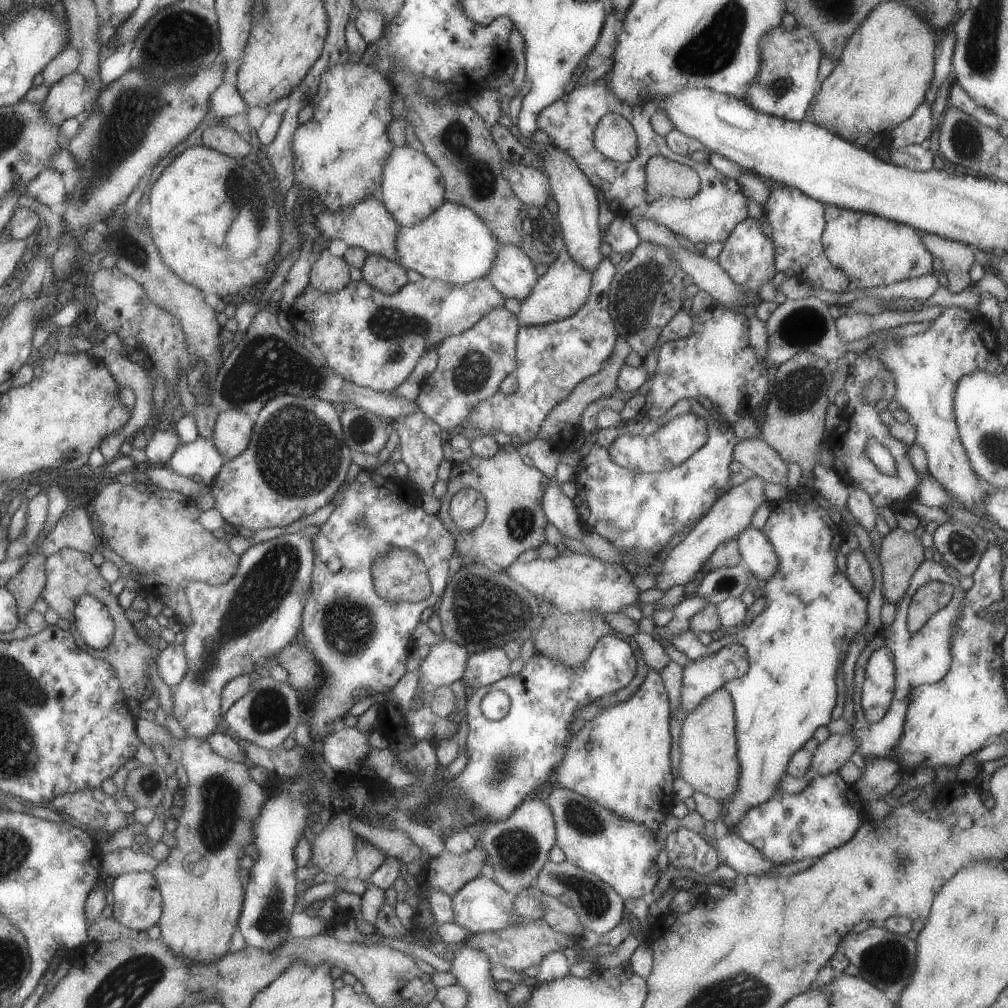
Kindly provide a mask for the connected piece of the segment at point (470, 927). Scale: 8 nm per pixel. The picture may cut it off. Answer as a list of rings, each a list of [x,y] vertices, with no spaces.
[[[484,876],[471,879],[451,896],[452,922],[464,928],[469,935],[496,931],[511,925],[524,925],[527,921],[515,914],[512,899],[493,879]]]

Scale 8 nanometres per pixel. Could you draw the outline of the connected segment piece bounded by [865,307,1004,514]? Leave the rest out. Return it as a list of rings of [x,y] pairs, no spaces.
[[[942,307],[939,316],[932,320],[929,328],[921,334],[906,336],[900,340],[892,340],[882,342],[873,337],[875,342],[871,344],[865,352],[870,357],[877,357],[881,366],[891,371],[895,385],[895,400],[900,408],[908,414],[908,421],[914,424],[916,436],[913,438],[926,454],[927,468],[930,476],[933,477],[958,504],[967,510],[971,510],[973,506],[978,508],[984,514],[984,500],[986,497],[985,490],[979,486],[979,478],[974,474],[969,459],[961,444],[956,420],[954,417],[953,395],[957,381],[966,374],[975,371],[987,371],[998,375],[1003,373],[1003,365],[997,361],[997,356],[991,348],[987,348],[988,344],[983,341],[983,336],[979,334],[979,330],[985,330],[985,320],[981,320],[979,316],[979,324],[975,324],[973,315],[963,307]]]

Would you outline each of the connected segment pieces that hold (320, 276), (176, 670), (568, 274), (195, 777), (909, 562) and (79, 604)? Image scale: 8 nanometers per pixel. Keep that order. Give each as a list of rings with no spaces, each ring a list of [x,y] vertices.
[[[325,247],[310,267],[308,284],[320,293],[336,293],[350,281],[349,269],[343,257],[331,255]]]
[[[168,643],[166,648],[159,650],[154,662],[158,668],[161,680],[174,688],[182,680],[187,670],[185,653],[181,645]]]
[[[563,248],[557,253],[554,261],[547,265],[543,274],[538,276],[535,286],[521,302],[518,322],[521,325],[542,325],[558,321],[575,314],[588,299],[592,274],[579,263],[576,263]]]
[[[140,717],[136,719],[135,726],[139,742],[145,744],[147,748],[155,744],[161,746],[170,761],[175,765],[181,764],[187,776],[187,783],[181,789],[182,812],[176,819],[177,827],[172,832],[176,845],[170,848],[168,855],[151,872],[158,882],[162,898],[162,913],[157,921],[157,925],[160,926],[159,938],[171,947],[176,955],[189,961],[210,963],[229,952],[229,939],[235,930],[243,902],[244,885],[237,876],[239,870],[237,860],[241,856],[241,846],[251,840],[250,824],[256,819],[262,802],[266,799],[263,786],[257,785],[249,777],[248,766],[219,756],[209,746],[206,738],[187,734],[184,738],[176,738],[167,727],[157,721],[147,721]]]
[[[895,527],[881,540],[878,555],[882,567],[881,593],[885,601],[897,604],[910,585],[913,571],[926,557],[925,549],[913,532]]]
[[[81,595],[72,610],[74,626],[80,637],[92,649],[104,649],[112,641],[114,622],[105,608],[94,596]]]

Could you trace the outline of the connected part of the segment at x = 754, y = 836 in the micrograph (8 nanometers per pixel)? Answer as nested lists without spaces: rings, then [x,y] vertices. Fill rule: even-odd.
[[[838,772],[815,775],[797,794],[777,789],[766,802],[748,810],[735,832],[755,847],[765,859],[788,864],[805,858],[817,858],[845,844],[857,830],[863,815],[863,802],[855,789]]]

